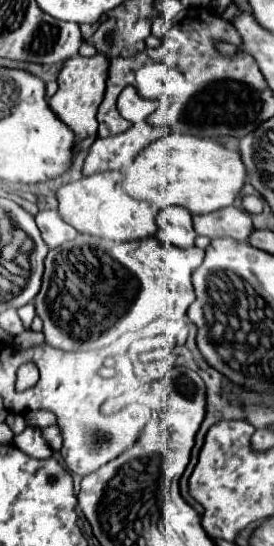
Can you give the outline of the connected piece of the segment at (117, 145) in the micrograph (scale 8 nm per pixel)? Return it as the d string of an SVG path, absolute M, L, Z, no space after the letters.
M147 122L133 124L127 132L109 136L109 138L97 138L93 146L89 148L89 156L85 158L83 174L91 176L105 170L119 170L133 162L133 158L149 146L149 142L155 142L157 138L169 134L171 130L167 126L153 128Z

